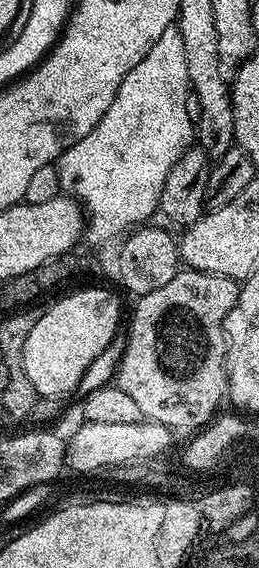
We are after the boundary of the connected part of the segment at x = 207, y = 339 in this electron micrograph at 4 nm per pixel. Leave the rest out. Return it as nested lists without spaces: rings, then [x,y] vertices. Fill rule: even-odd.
[[[182,268],[179,269],[176,276],[172,276],[172,280],[168,280],[168,284],[164,284],[164,288],[156,288],[156,292],[143,294],[135,301],[138,303],[135,304],[134,315],[130,318],[130,330],[128,329],[126,334],[126,351],[123,352],[122,362],[118,365],[116,384],[121,390],[128,392],[128,396],[132,396],[132,400],[136,400],[143,419],[159,422],[161,426],[171,428],[179,426],[182,430],[192,430],[191,432],[194,432],[199,428],[205,427],[219,413],[218,405],[221,404],[222,398],[224,402],[228,394],[228,383],[226,380],[226,317],[228,312],[232,312],[232,308],[236,304],[239,289],[239,283],[228,276],[220,276],[203,270]]]

